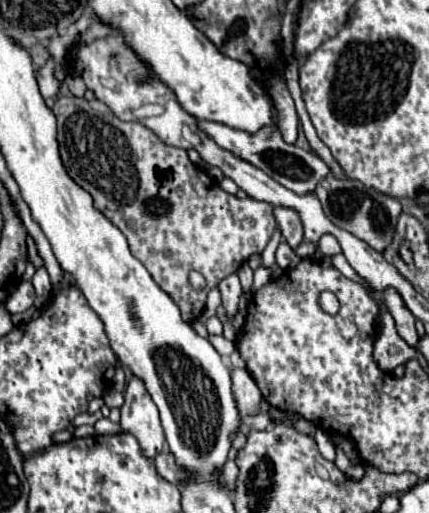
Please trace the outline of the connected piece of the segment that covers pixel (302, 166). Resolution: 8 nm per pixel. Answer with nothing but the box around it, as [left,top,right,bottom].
[198,120,330,194]

